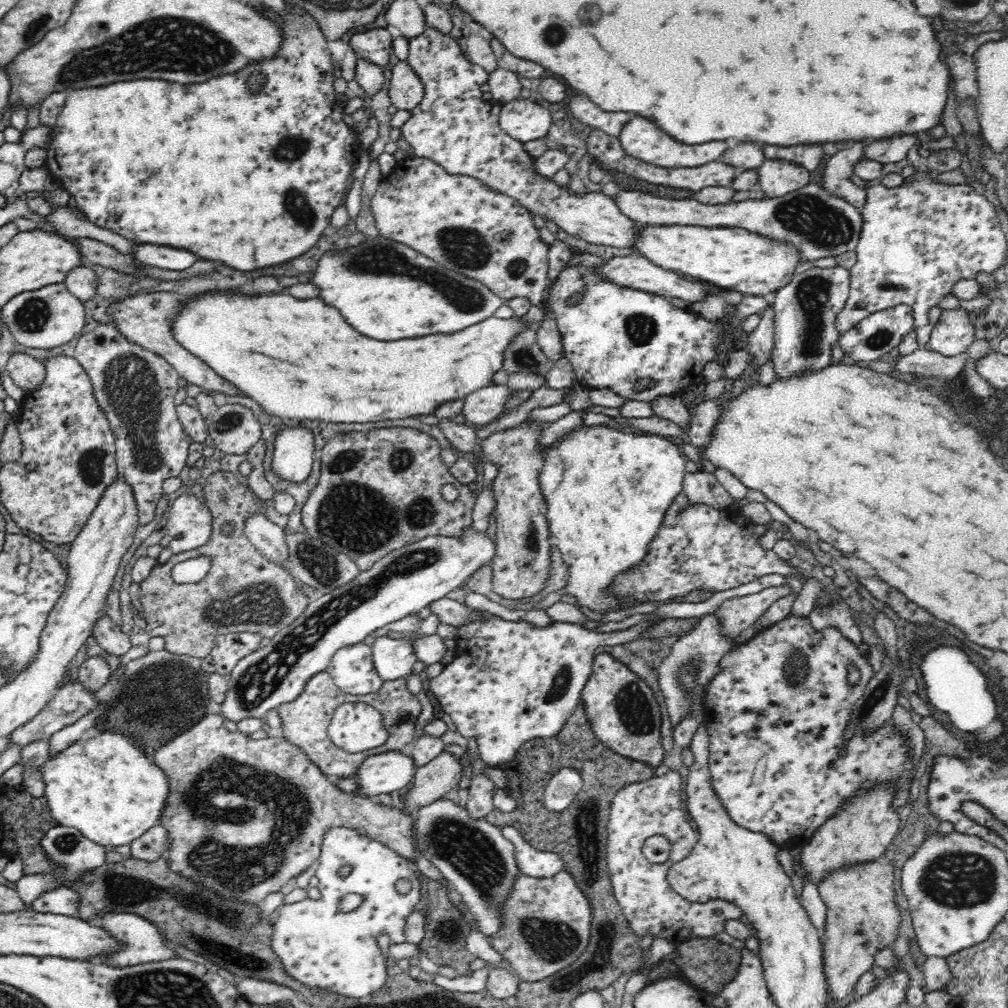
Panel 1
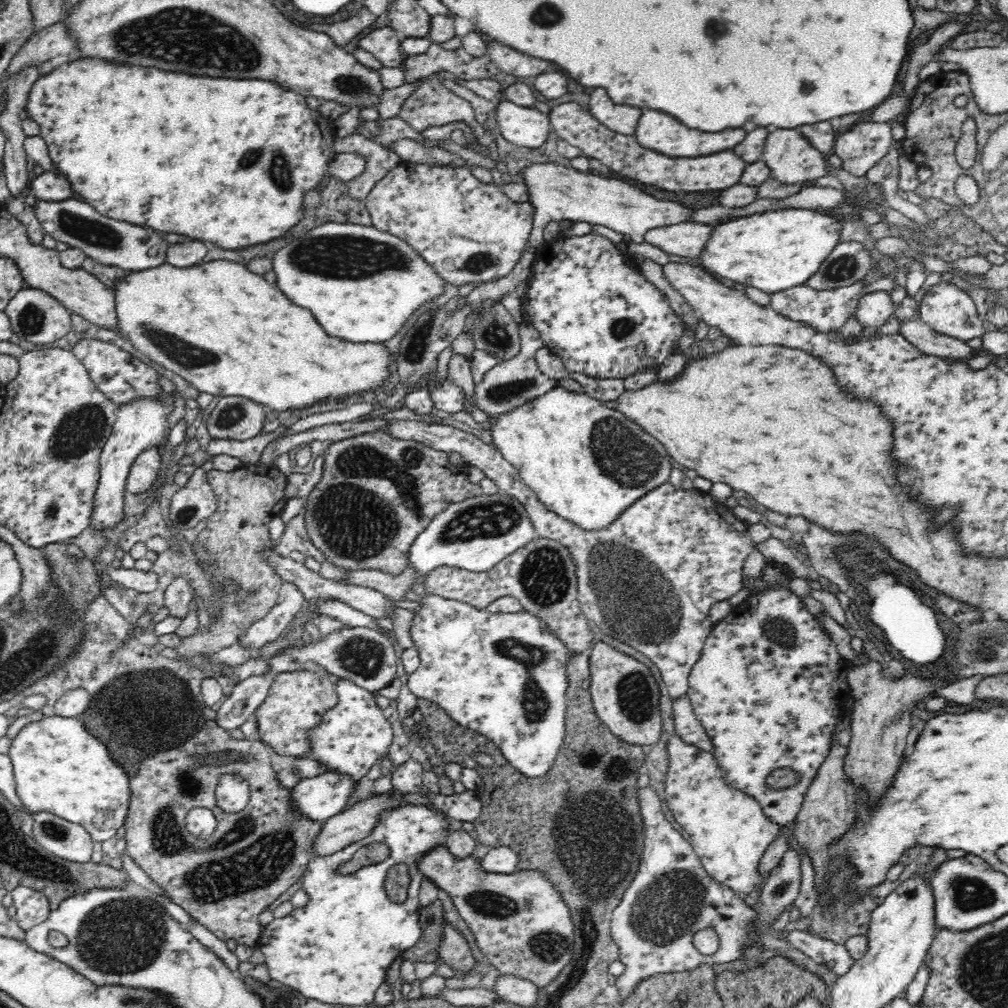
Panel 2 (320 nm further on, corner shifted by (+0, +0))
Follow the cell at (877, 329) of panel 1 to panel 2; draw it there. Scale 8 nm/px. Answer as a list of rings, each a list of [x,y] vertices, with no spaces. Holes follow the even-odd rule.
[[[874,291],[860,300],[855,318],[864,328],[877,330],[892,318],[894,310],[894,301],[888,292]]]

